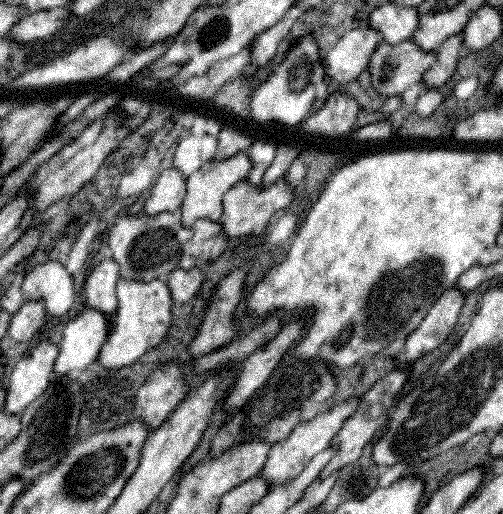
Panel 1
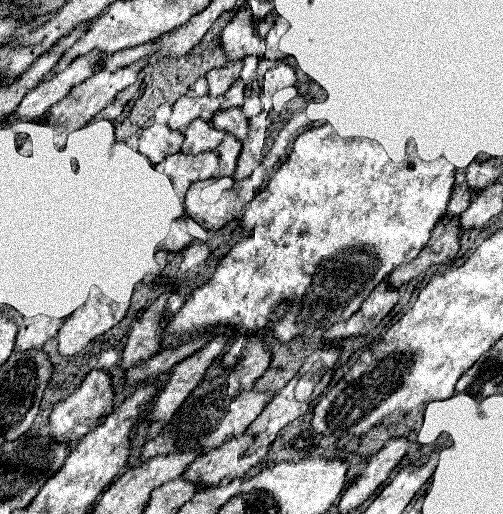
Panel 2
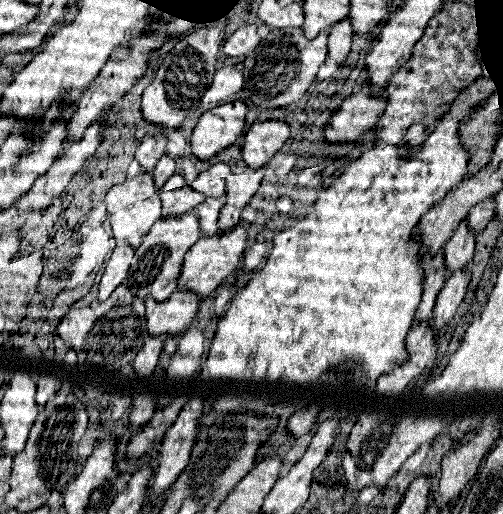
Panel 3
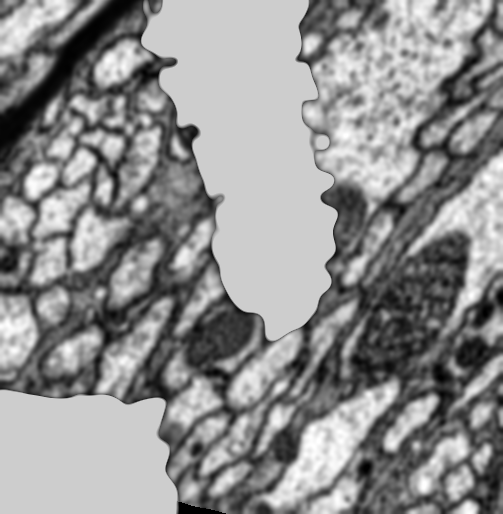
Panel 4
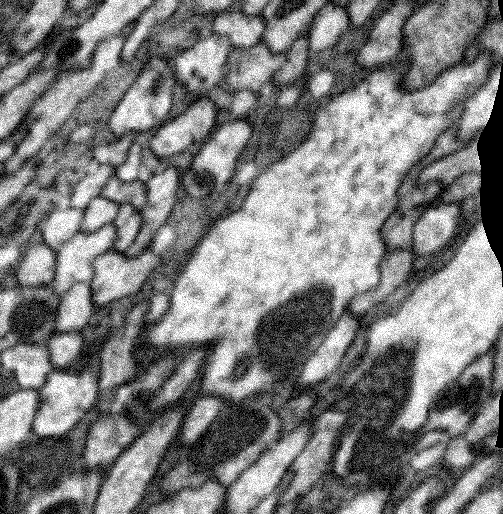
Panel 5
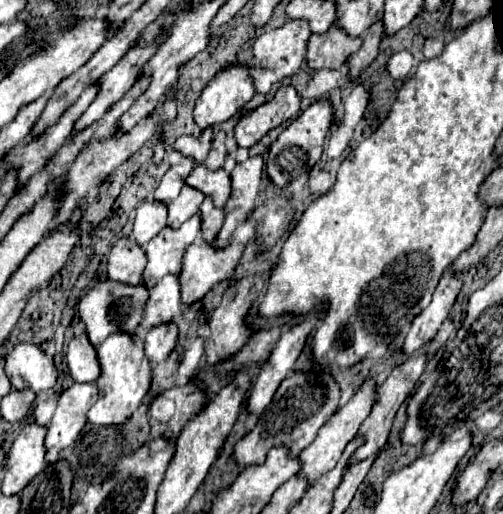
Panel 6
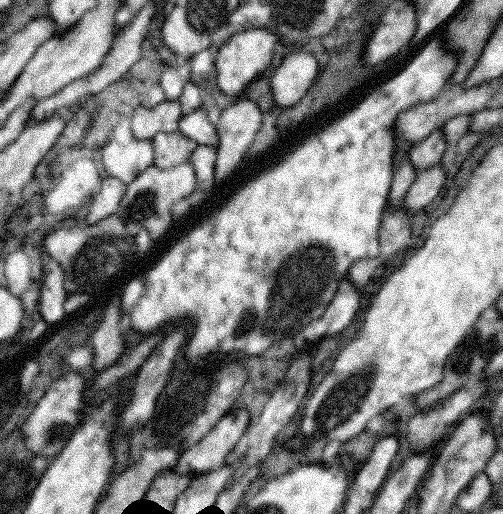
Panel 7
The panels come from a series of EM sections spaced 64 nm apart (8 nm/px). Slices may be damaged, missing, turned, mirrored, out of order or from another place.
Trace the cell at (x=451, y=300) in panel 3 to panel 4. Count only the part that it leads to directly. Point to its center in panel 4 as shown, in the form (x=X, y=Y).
(x=466, y=138)

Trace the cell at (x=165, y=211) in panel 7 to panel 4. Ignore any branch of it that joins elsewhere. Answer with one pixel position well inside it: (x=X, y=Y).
(x=56, y=214)

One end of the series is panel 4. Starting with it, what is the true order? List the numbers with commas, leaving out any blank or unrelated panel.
4, 6, 5, 1, 2, 7, 3

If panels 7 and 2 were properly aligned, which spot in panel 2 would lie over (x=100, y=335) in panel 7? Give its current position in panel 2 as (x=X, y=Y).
(x=129, y=341)

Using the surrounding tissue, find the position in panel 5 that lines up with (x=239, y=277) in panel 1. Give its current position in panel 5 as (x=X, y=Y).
(x=124, y=330)

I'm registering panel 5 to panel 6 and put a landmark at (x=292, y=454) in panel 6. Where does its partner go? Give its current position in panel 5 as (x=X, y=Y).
(x=230, y=478)

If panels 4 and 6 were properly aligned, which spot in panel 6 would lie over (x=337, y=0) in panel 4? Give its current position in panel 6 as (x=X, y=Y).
(x=422, y=25)

